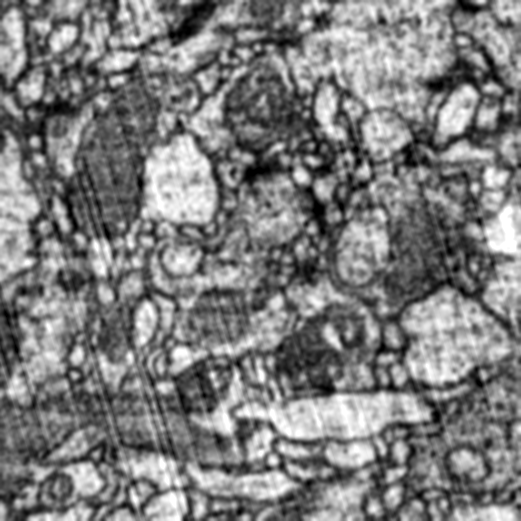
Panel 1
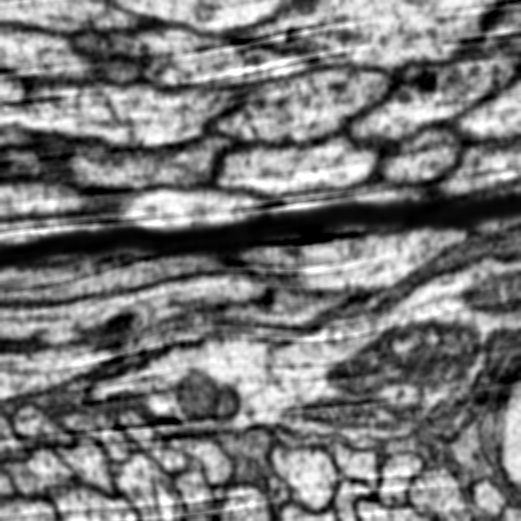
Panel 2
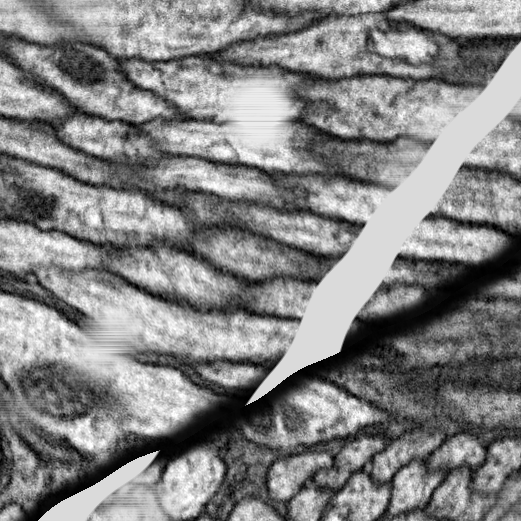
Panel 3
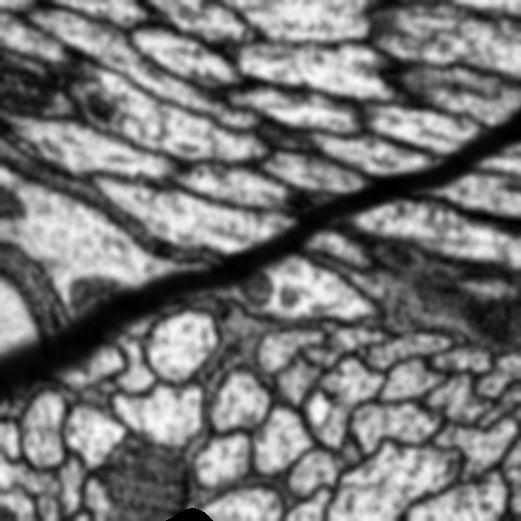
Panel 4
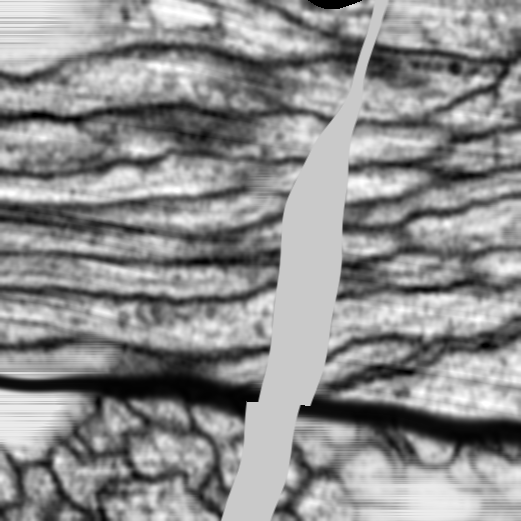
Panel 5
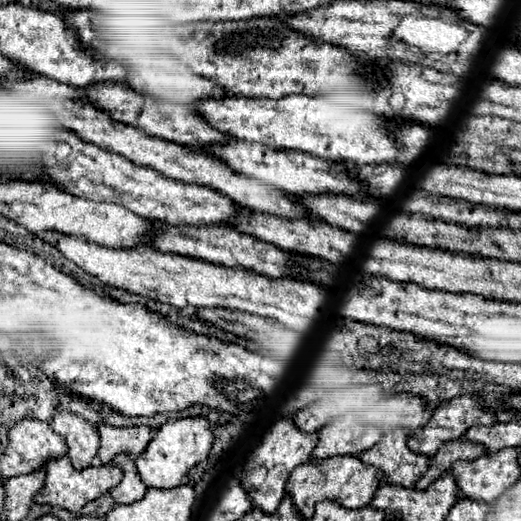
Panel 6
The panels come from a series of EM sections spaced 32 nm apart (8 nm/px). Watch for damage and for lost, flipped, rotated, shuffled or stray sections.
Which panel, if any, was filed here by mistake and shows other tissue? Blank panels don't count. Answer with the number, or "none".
1

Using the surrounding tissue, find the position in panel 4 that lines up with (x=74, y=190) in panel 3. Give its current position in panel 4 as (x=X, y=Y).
(x=137, y=98)

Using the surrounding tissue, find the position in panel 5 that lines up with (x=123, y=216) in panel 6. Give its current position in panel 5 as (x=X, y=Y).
(x=486, y=258)

